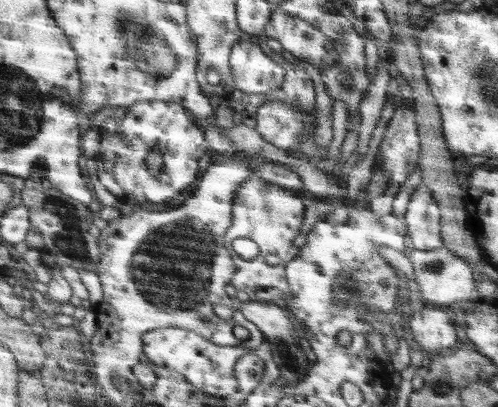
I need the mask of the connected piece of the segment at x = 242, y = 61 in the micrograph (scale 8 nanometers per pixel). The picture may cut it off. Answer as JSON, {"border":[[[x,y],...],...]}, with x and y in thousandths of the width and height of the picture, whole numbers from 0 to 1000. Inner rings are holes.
{"border":[[[500,98],[464,115],[460,162],[472,211],[494,236],[544,229],[570,199],[570,167],[562,155]]]}

